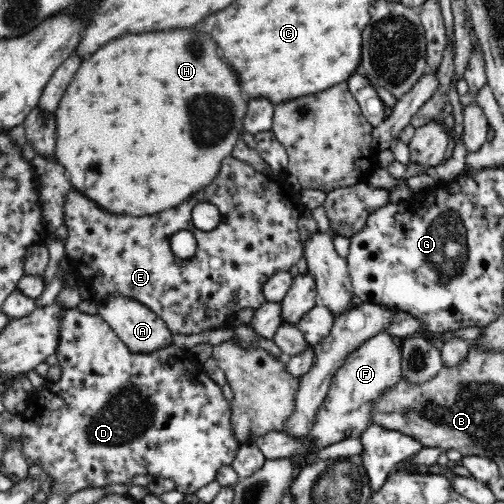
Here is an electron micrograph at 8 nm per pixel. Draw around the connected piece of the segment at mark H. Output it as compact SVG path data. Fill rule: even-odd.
M168 30L168 32L152 32L152 34L138 34L138 36L124 35L108 46L102 46L100 52L92 54L92 58L84 60L70 84L60 99L58 108L54 112L54 127L56 127L56 142L54 156L58 166L64 168L68 183L72 189L88 197L90 201L98 204L100 209L116 215L127 217L141 217L155 215L168 209L176 208L180 203L190 199L195 192L202 190L216 178L221 162L234 150L236 140L242 132L242 122L246 116L248 102L242 98L238 78L220 60L218 48L210 42L210 36L202 36L196 30Z

